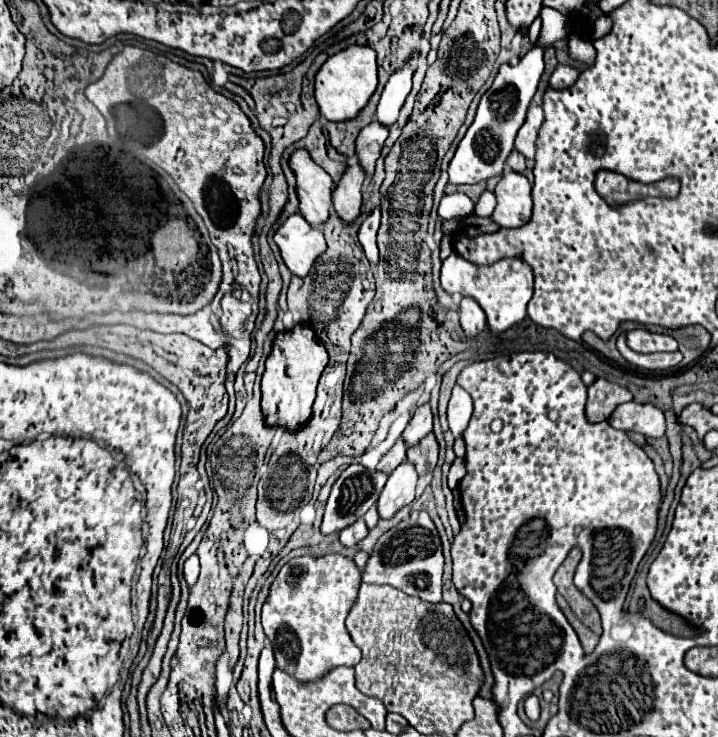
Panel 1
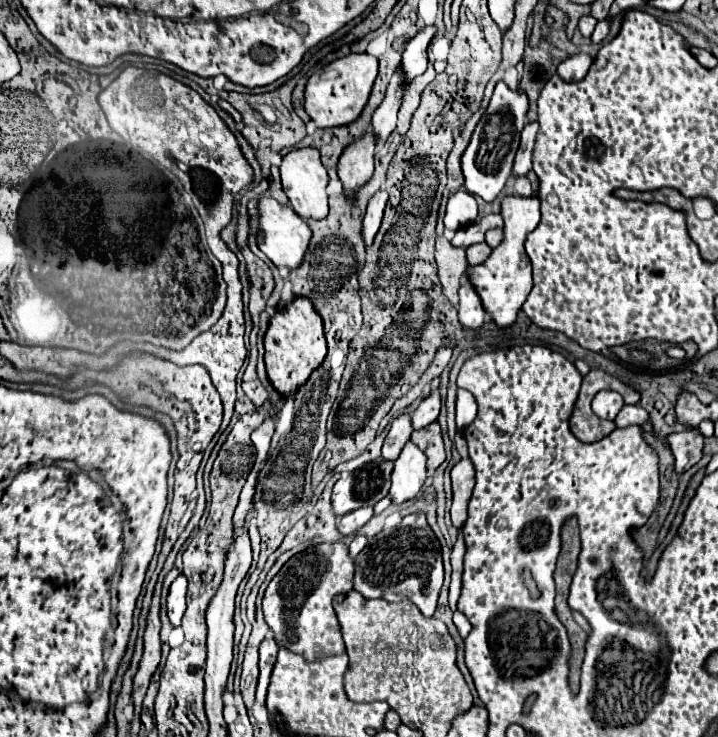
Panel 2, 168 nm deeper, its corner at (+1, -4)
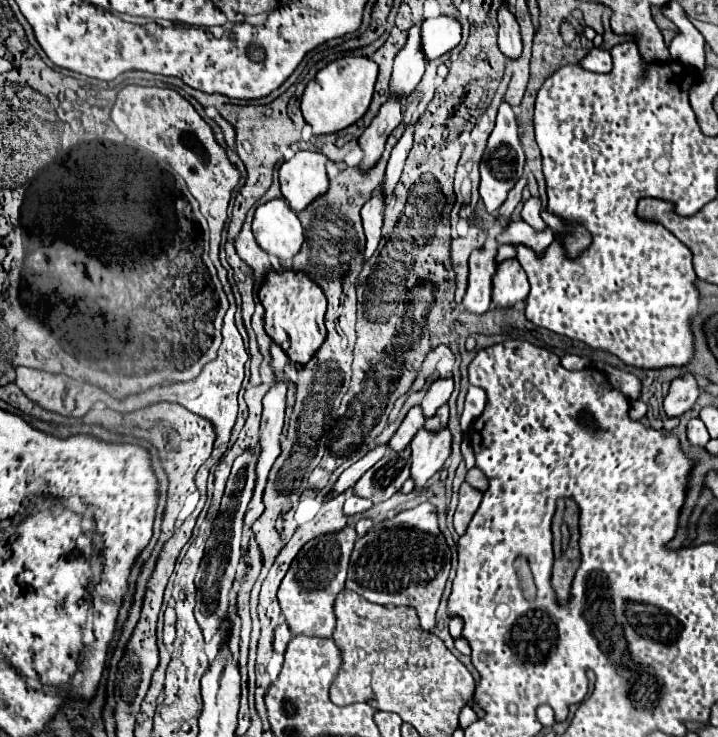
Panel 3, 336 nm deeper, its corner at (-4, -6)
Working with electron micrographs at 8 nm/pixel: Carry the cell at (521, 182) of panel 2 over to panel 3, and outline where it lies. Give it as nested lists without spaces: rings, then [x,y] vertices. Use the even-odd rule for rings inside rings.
[[[537,197],[527,199],[525,205],[523,205],[523,211],[521,211],[523,221],[527,221],[535,229],[545,229],[545,223],[543,223],[543,219],[541,219],[539,213],[541,213],[541,201]]]

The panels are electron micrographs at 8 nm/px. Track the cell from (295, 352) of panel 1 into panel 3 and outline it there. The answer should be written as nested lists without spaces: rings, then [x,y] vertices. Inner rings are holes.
[[[273,271],[263,283],[259,299],[265,307],[265,331],[273,339],[273,343],[283,347],[291,363],[295,365],[309,363],[327,339],[325,329],[327,299],[321,287],[315,281],[307,279],[307,275],[297,271],[283,271],[283,273]]]

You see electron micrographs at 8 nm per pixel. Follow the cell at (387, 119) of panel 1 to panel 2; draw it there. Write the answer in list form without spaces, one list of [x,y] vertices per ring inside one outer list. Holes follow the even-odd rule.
[[[426,25],[408,41],[404,55],[402,55],[402,67],[406,73],[406,81],[410,81],[410,79],[414,79],[426,71],[426,63],[428,63],[426,49],[428,49],[434,35],[436,35],[436,27]]]

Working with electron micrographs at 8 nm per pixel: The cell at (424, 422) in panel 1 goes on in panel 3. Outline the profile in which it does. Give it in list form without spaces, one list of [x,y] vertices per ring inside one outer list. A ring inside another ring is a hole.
[[[437,379],[437,381],[429,387],[427,395],[423,397],[423,403],[421,403],[423,415],[425,415],[425,417],[435,415],[437,409],[439,409],[443,403],[447,403],[447,399],[451,397],[451,393],[453,393],[453,379]]]

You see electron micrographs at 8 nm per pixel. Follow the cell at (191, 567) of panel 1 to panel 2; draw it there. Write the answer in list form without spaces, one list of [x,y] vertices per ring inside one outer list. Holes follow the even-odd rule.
[[[180,575],[172,583],[170,593],[168,593],[168,607],[166,607],[166,611],[168,611],[168,619],[170,619],[172,627],[180,625],[184,609],[186,609],[186,579],[184,579],[184,575]]]

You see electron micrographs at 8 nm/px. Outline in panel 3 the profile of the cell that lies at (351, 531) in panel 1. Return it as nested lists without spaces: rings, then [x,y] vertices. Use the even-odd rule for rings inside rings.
[[[351,495],[351,497],[347,497],[347,501],[345,501],[345,515],[357,515],[357,513],[363,513],[363,511],[367,511],[367,509],[371,509],[373,507],[373,503],[367,503],[367,499],[359,499],[359,497],[355,497],[355,495]]]

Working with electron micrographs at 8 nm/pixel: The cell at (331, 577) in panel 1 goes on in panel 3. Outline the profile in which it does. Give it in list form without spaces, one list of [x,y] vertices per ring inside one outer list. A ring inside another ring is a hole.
[[[345,527],[339,533],[323,535],[313,541],[309,541],[293,559],[287,575],[283,577],[277,599],[281,613],[285,615],[285,621],[291,629],[291,635],[307,635],[307,637],[333,637],[335,631],[335,613],[333,613],[333,601],[339,591],[345,589],[347,569],[351,551],[355,547],[355,527]]]

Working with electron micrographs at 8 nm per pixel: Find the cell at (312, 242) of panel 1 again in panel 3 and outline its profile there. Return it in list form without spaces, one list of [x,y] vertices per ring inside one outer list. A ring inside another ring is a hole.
[[[273,199],[255,209],[253,235],[263,251],[279,259],[293,259],[305,241],[301,221],[283,199]]]

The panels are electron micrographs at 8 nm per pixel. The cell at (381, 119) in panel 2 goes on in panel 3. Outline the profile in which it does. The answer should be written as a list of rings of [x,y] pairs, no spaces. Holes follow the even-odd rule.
[[[415,25],[409,31],[407,45],[395,57],[391,75],[391,95],[395,97],[399,95],[399,99],[405,101],[419,85],[423,73],[425,73],[425,59],[423,53],[419,51],[419,25]]]

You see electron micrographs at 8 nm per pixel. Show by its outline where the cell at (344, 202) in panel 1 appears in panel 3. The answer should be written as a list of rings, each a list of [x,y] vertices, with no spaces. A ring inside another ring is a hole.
[[[389,97],[387,103],[383,103],[383,107],[379,109],[377,117],[371,121],[371,125],[363,131],[363,135],[359,137],[359,147],[365,153],[361,163],[357,165],[359,171],[369,171],[377,165],[377,161],[381,159],[381,153],[385,149],[385,141],[391,135],[391,131],[401,123],[403,115],[401,115],[401,105],[397,97]]]

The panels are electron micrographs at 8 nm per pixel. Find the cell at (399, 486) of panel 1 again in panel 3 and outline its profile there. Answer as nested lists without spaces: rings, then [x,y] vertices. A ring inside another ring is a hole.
[[[421,429],[411,441],[411,479],[417,489],[423,489],[425,483],[435,475],[447,461],[451,453],[451,433],[429,433]]]

